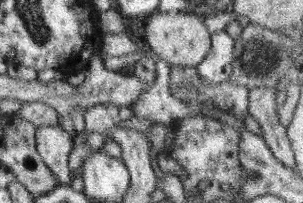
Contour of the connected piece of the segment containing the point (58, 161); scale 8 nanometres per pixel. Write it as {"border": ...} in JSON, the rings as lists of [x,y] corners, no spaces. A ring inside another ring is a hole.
{"border":[[[60,124],[37,127],[35,142],[39,156],[58,179],[58,185],[71,183],[68,157],[72,151],[73,137]]]}

